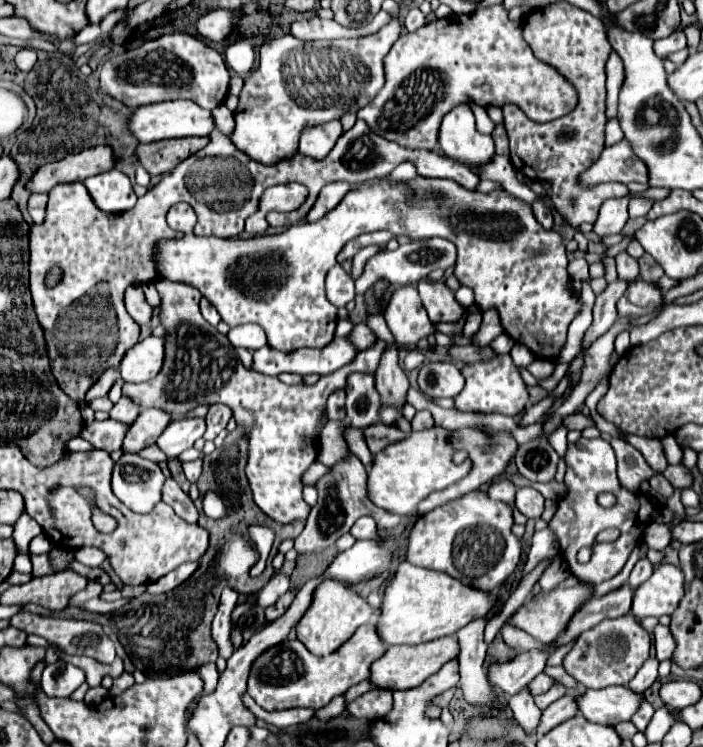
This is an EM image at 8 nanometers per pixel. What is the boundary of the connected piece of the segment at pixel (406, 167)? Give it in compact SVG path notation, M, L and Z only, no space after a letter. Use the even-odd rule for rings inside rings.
M406 160L406 162L398 164L398 166L390 172L388 178L398 180L398 182L410 182L414 176L416 176L416 166L414 166L410 160Z

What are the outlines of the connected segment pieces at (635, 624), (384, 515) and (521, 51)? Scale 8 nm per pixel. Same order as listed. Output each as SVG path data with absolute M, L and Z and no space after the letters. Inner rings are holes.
M630 614L626 618L606 618L588 632L582 632L572 646L572 650L564 656L564 668L570 676L574 676L586 688L606 688L612 684L628 684L640 666L648 660L652 638L642 628L638 618Z
M350 452L350 456L346 456L346 460L342 460L342 464L336 464L334 468L330 468L330 472L324 474L316 482L316 490L318 490L318 502L312 508L310 516L306 518L306 526L304 526L302 534L294 540L294 548L300 554L302 552L324 550L324 548L332 546L362 516L372 516L376 520L376 526L378 526L380 532L390 532L392 528L400 526L400 522L402 522L400 516L390 514L390 512L384 512L382 508L376 508L366 498L366 468L356 458L356 454L352 454L352 452Z
M498 4L484 10L476 10L470 14L450 14L446 18L440 18L432 24L424 24L416 32L402 34L392 50L388 52L384 60L384 72L386 72L386 84L382 86L382 92L374 96L366 108L358 112L358 118L362 118L374 132L388 140L396 140L404 148L424 148L434 150L438 145L438 132L442 116L454 108L454 104L468 102L472 98L480 106L496 104L502 106L506 102L516 104L530 120L536 122L548 122L554 118L560 118L574 110L578 102L576 88L562 76L554 66L536 60L530 46L522 40L520 22L510 22L508 12Z

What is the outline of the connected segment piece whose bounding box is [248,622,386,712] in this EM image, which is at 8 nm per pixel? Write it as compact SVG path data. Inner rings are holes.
M372 622L364 624L354 632L338 652L330 656L314 656L300 640L284 640L274 648L268 648L254 666L250 668L248 676L248 694L254 698L258 706L264 710L286 710L286 708L312 708L318 710L326 706L334 696L344 694L350 686L362 682L370 674L370 664L378 660L386 652L386 644L378 638L376 626ZM284 654L284 660L282 660Z

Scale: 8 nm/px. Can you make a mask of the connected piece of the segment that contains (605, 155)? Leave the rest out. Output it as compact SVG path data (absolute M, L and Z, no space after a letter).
M626 140L604 148L600 158L586 172L582 172L582 176L578 176L578 184L582 184L582 188L592 188L594 184L606 182L648 182L646 166L634 156Z

